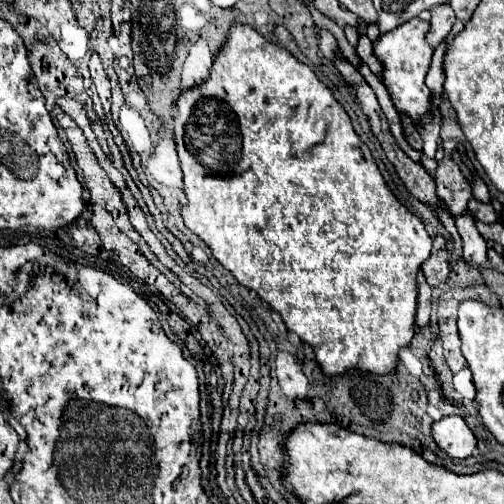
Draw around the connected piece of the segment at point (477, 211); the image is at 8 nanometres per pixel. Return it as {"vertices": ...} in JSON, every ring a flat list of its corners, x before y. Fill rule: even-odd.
{"vertices":[[471,200,469,202,469,212,475,216,475,220,481,220,485,224,493,224,497,220,493,206,491,204,483,204,479,200]]}

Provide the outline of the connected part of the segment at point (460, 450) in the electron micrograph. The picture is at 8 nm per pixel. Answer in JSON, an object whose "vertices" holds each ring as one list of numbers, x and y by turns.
{"vertices":[[447,416,431,426,433,440,451,458,469,458,475,452,477,440,461,416]]}

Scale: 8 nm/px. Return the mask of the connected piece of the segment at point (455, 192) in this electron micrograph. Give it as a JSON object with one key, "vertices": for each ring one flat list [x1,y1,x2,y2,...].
{"vertices":[[445,158,439,164,435,172,435,184,439,198,443,198,445,206,451,212,455,212,455,206,467,206,467,202,473,198,473,188,469,180,451,158]]}

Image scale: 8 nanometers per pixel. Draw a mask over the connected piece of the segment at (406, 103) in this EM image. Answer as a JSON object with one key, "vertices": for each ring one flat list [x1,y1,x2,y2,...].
{"vertices":[[411,18,405,24,397,26,391,32,385,32,373,42,373,54,383,64,381,82,385,84,393,106,399,112,399,118,409,118,411,122,419,122,429,110,431,110,431,92,425,86,425,74,431,64,431,46,425,42,425,34,429,30,429,22,423,22,419,18]]}

